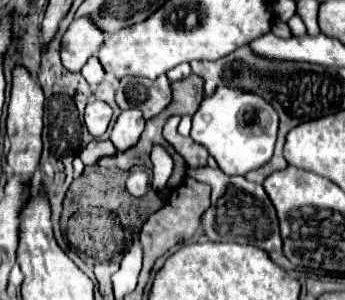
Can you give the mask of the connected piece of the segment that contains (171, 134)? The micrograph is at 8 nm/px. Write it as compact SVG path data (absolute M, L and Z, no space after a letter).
M170 117L164 125L164 139L186 159L188 165L206 165L208 151L206 147L198 145L192 137L182 137L178 133L180 117Z

